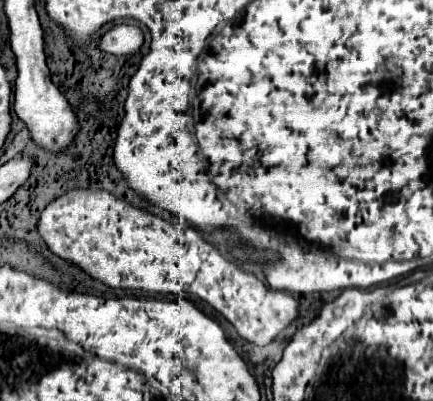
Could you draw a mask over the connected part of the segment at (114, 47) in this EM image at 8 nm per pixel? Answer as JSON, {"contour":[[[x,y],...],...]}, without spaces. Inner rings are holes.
{"contour":[[[117,24],[101,38],[99,48],[115,56],[129,56],[129,54],[139,52],[141,44],[143,44],[143,34],[137,26]]]}

